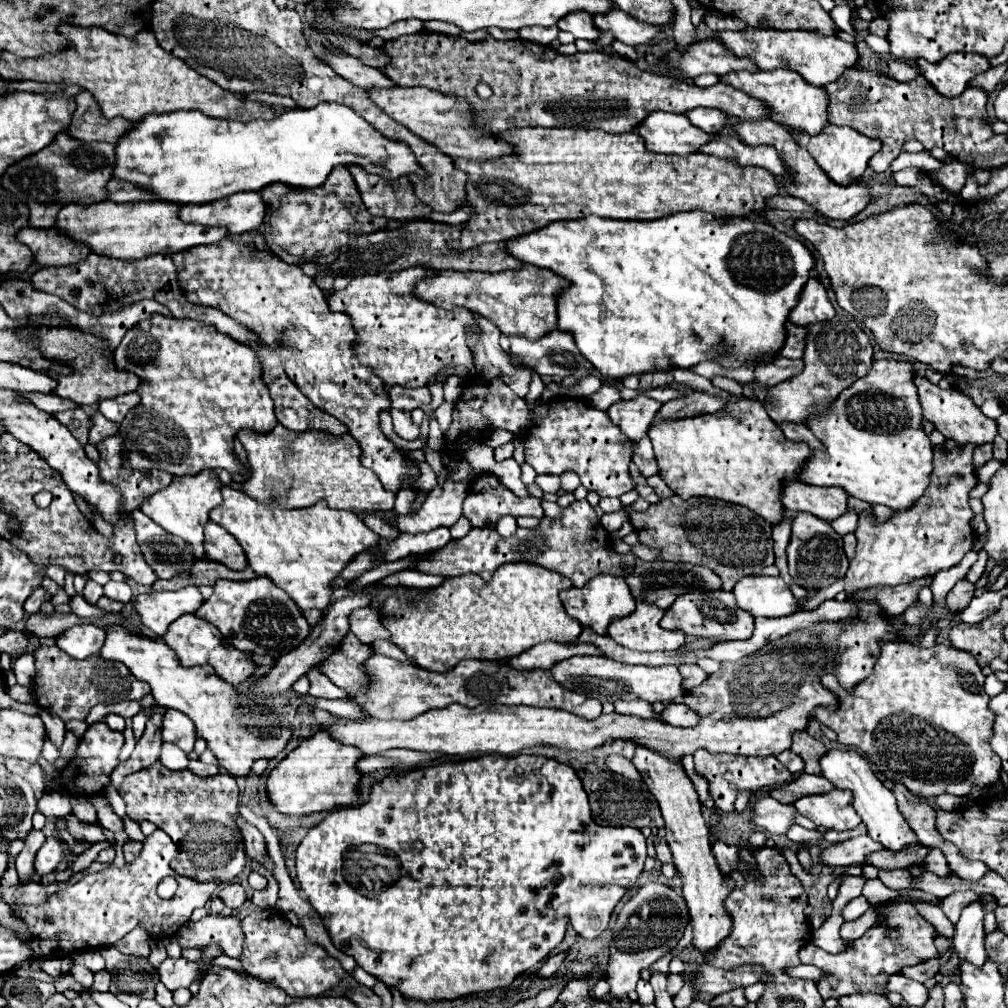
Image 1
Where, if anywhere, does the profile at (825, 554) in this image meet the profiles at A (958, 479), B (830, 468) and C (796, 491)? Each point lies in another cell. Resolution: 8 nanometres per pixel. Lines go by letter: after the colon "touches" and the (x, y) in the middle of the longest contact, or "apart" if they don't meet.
A: touches (847, 569)
B: apart
C: touches (813, 514)

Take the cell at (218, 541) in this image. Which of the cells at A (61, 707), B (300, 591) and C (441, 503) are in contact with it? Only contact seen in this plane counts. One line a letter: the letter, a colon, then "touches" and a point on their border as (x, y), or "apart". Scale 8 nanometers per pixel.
A: apart
B: touches (233, 537)
C: apart

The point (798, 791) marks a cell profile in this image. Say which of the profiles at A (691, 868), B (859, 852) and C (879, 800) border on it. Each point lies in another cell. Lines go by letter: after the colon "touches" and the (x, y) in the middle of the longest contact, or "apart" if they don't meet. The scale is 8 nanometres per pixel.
A: apart
B: apart
C: touches (828, 780)

